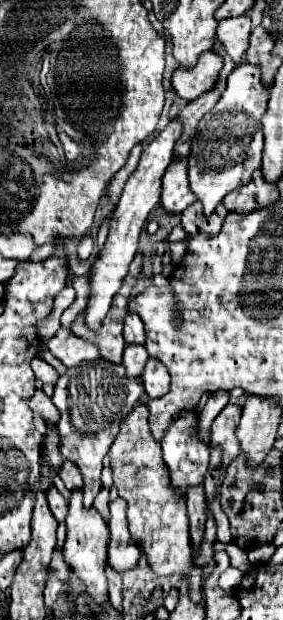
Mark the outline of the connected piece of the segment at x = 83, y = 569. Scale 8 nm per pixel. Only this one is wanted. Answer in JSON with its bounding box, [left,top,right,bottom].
[63,489,109,601]

